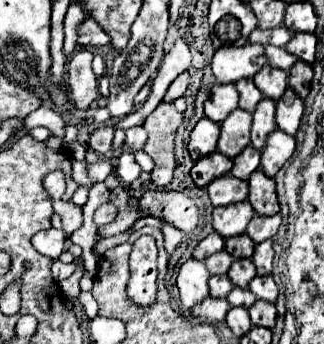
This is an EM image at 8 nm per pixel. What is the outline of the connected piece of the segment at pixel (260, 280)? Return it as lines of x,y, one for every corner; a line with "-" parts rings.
265,275
265,277
253,277
249,281
249,289
259,297
259,299
265,299
269,303
275,303
277,301
277,285
273,281
271,275

